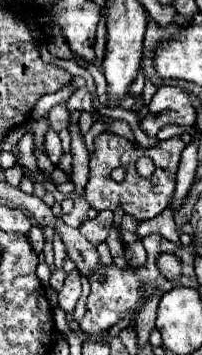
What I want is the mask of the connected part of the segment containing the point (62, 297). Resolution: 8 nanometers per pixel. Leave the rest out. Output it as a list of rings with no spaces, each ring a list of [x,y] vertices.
[[[71,273],[67,275],[65,279],[65,285],[63,289],[59,291],[59,309],[63,313],[73,313],[75,305],[77,305],[77,299],[81,297],[81,281],[79,281],[79,273]]]

